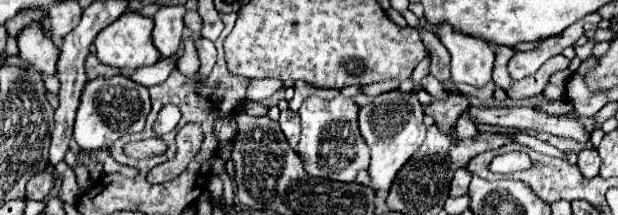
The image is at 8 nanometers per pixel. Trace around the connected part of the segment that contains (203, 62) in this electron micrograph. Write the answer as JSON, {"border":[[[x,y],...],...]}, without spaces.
{"border":[[[200,36],[200,38],[196,38],[194,46],[196,46],[198,60],[200,60],[199,73],[202,76],[208,76],[210,70],[214,68],[214,64],[216,64],[216,48],[214,48],[214,42],[210,42],[210,40],[206,40],[206,38]]]}

